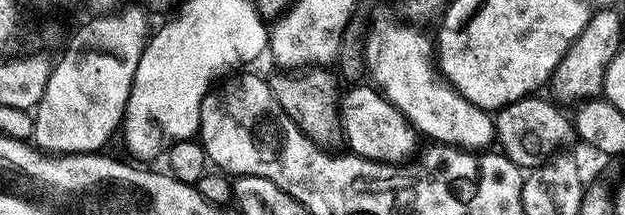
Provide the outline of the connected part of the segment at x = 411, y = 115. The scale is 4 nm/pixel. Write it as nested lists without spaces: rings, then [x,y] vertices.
[[[379,16],[367,32],[367,49],[362,49],[361,56],[369,69],[370,83],[415,127],[420,137],[428,136],[428,141],[464,150],[490,149],[496,143],[492,113],[473,106],[440,73],[432,37],[430,40],[422,27],[399,20]]]

